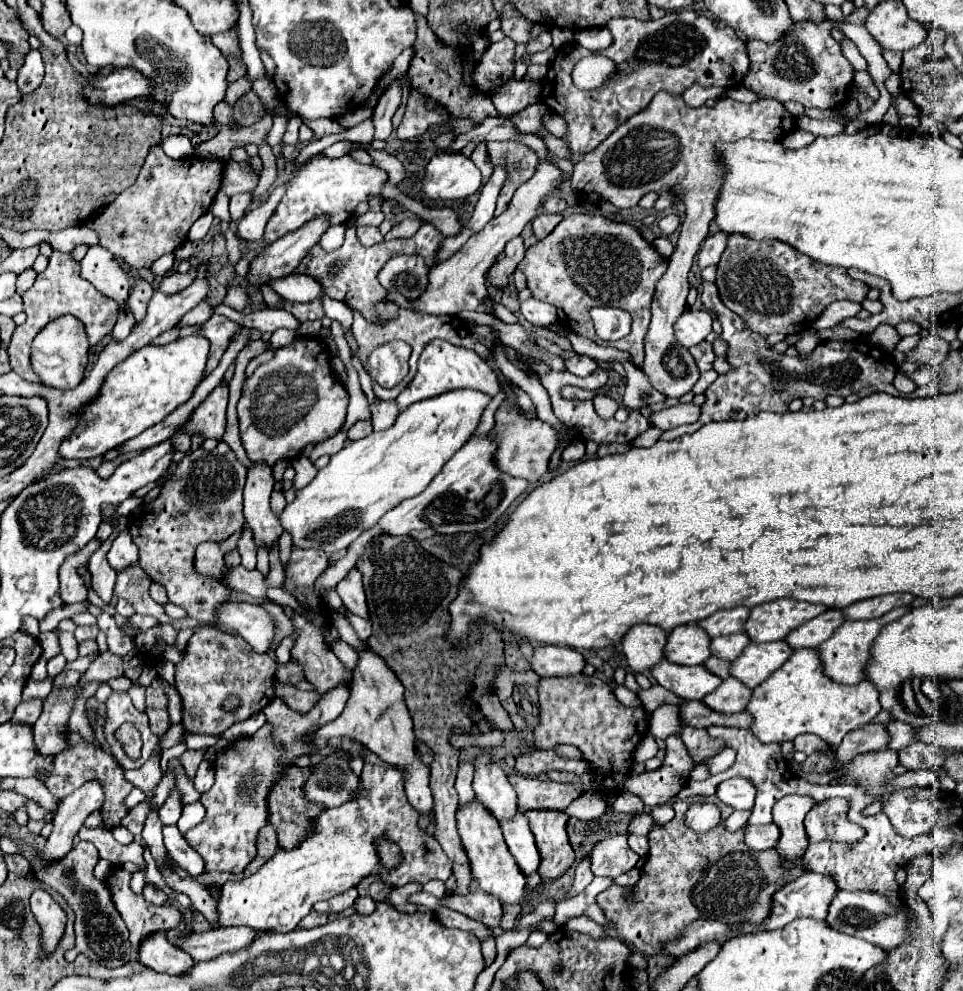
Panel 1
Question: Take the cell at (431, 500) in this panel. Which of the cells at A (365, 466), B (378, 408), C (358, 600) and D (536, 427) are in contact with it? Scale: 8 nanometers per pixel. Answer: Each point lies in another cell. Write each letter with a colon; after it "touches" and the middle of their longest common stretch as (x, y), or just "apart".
A: touches (413, 496)
B: apart
C: touches (344, 577)
D: touches (501, 470)

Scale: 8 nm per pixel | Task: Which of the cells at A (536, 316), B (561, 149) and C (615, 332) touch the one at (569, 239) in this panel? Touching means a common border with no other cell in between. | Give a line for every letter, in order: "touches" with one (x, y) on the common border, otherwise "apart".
A: touches (549, 303)
B: apart
C: touches (617, 307)

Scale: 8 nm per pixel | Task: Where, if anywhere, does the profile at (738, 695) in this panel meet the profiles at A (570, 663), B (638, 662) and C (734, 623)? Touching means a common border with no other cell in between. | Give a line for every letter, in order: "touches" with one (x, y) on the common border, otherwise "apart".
A: apart
B: apart
C: apart

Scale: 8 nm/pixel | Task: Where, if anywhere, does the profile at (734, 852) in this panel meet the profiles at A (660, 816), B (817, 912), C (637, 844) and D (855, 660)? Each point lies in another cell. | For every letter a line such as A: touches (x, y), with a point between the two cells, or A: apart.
A: touches (670, 819)
B: touches (775, 891)
C: touches (648, 845)
D: apart

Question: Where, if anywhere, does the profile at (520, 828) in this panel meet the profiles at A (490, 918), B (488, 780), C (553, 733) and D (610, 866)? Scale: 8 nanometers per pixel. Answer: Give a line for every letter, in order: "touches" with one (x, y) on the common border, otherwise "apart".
A: apart
B: touches (508, 817)
C: apart
D: apart

